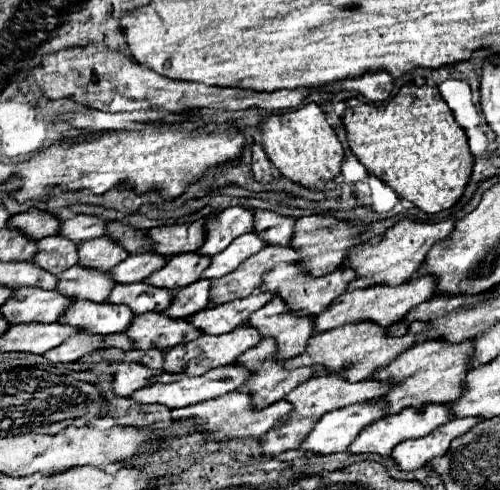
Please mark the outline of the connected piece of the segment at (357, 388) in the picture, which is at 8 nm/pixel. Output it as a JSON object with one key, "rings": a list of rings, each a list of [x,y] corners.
{"rings":[[[322,375],[322,377],[312,377],[304,383],[300,383],[296,389],[292,389],[284,397],[288,403],[292,403],[290,415],[280,419],[280,423],[276,423],[276,427],[272,427],[272,431],[268,431],[266,435],[260,437],[262,455],[270,457],[270,455],[280,455],[288,449],[296,449],[296,439],[302,439],[308,433],[308,427],[312,427],[312,423],[316,423],[316,419],[320,419],[320,415],[326,415],[328,411],[334,411],[336,407],[346,407],[352,403],[364,403],[370,399],[378,399],[384,391],[388,391],[388,383],[378,383],[374,379],[348,383],[346,379],[342,379],[342,375]]]}

